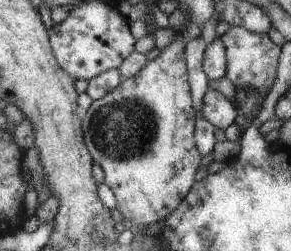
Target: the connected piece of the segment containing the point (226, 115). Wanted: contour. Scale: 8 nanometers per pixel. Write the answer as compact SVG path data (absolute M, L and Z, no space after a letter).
M206 90L202 99L201 115L214 129L226 129L236 119L234 104L214 90Z

